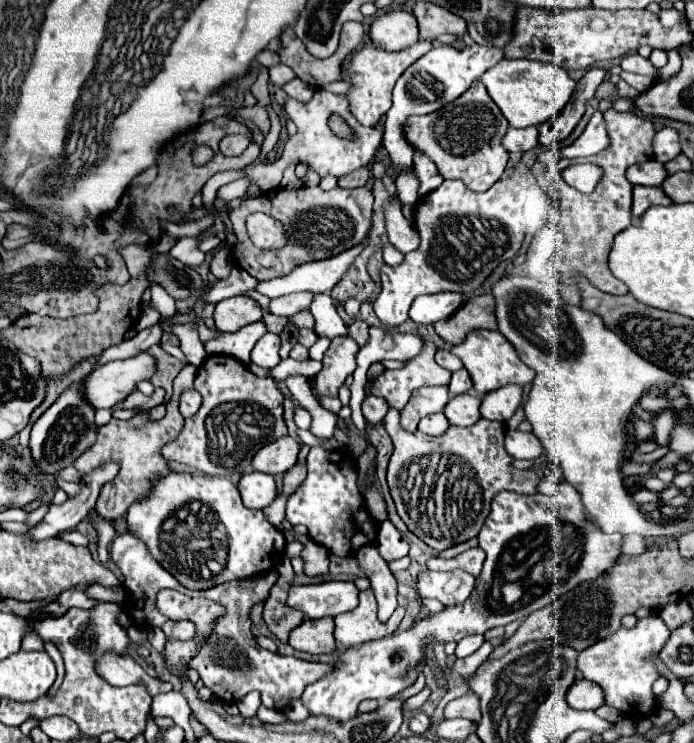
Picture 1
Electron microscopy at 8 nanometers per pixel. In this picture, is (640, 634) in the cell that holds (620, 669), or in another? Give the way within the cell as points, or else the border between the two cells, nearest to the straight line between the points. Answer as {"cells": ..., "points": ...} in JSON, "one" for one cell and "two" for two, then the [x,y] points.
{"cells":"one","points":[[630,652]]}

